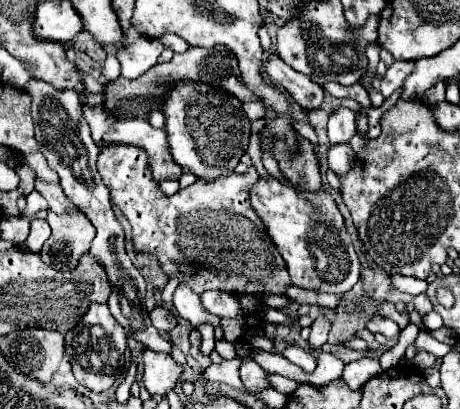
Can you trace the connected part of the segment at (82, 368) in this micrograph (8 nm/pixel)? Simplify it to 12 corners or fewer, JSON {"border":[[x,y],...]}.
{"border":[[90,305],[64,337],[74,377],[110,389],[124,369],[126,331]]}

